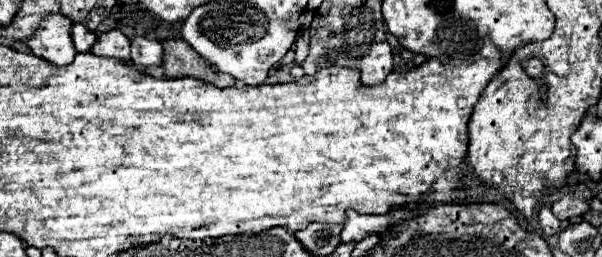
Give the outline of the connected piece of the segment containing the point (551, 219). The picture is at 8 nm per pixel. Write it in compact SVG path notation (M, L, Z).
M543 206L539 210L539 226L541 226L541 230L543 230L545 236L553 236L553 234L559 232L559 220L553 216L553 212L551 212L549 206Z

